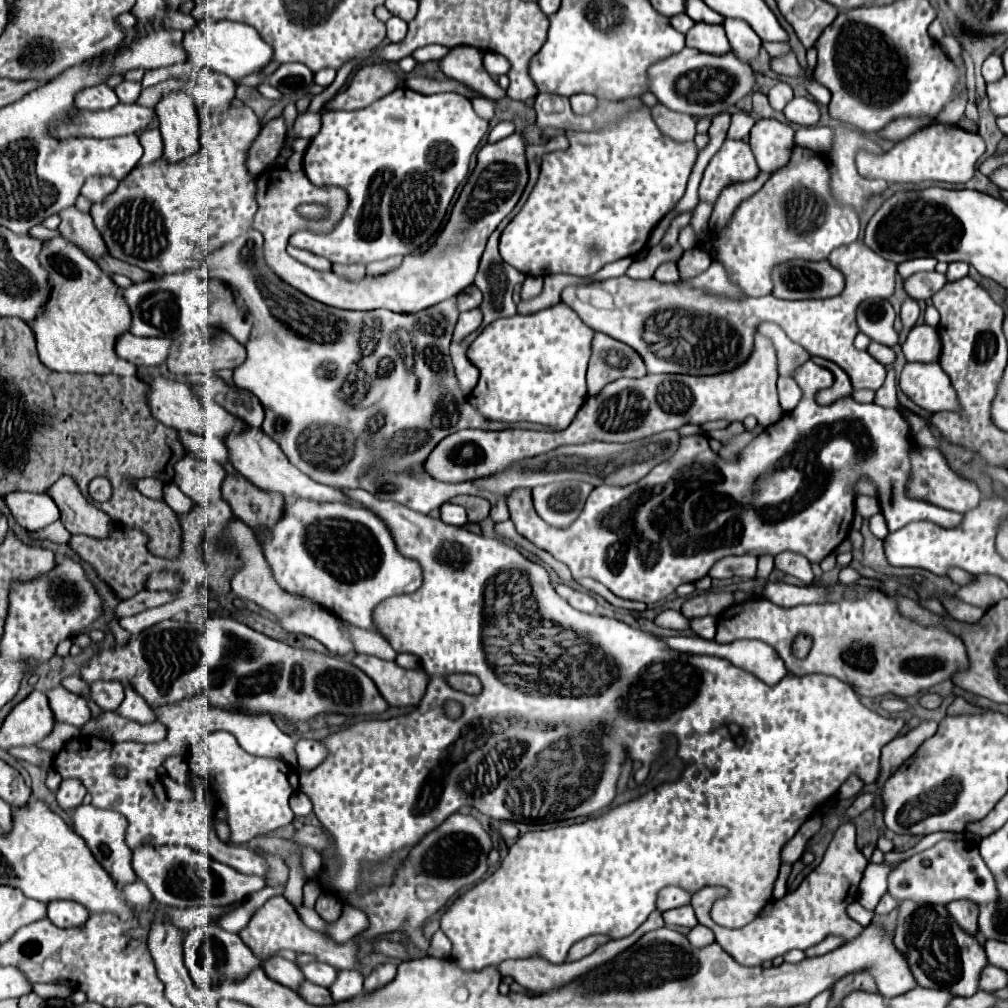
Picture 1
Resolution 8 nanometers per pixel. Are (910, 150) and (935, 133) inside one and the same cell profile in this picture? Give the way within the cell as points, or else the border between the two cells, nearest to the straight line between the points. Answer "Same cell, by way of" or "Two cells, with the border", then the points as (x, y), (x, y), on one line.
Same cell, by way of (922, 142)

